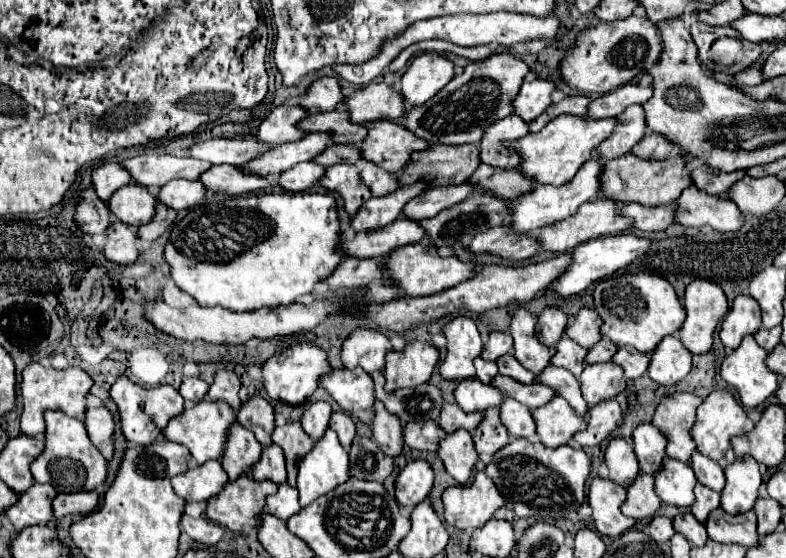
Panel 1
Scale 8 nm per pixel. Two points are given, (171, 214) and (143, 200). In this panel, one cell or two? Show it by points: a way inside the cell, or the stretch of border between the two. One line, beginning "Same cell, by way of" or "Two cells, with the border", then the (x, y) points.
Two cells, with the border (136, 228), (142, 227), (143, 225), (147, 225), (147, 223), (150, 223), (155, 218), (155, 215), (158, 214), (158, 204), (160, 203)

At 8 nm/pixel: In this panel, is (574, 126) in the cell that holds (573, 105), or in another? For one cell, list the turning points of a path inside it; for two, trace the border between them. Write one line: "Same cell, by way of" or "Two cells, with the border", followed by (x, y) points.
Two cells, with the border (530, 132), (538, 133), (551, 119), (556, 119), (562, 114), (587, 117)

